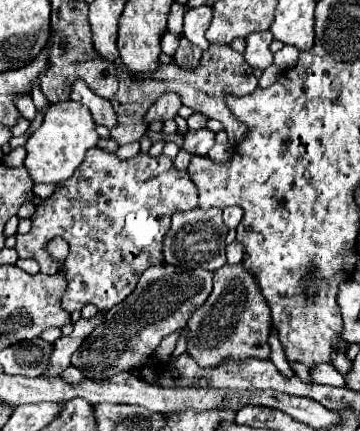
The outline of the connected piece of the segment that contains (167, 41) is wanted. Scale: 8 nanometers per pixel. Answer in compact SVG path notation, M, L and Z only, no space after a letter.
M165 31L165 33L161 35L161 49L163 49L163 53L165 53L165 55L173 55L173 53L177 51L177 47L179 47L177 35L171 33L171 31Z

